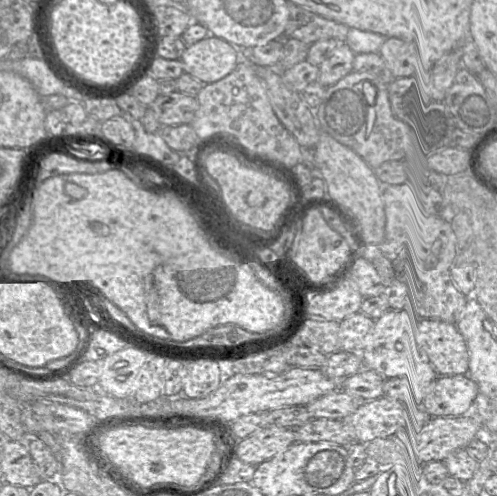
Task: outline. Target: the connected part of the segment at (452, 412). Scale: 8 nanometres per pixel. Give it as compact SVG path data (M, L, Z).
M466 376L438 377L422 402L432 418L456 418L469 414L479 395L478 386Z

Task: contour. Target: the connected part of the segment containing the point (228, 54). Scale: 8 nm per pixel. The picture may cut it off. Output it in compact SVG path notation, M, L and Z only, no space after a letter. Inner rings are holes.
M209 34L187 46L180 57L184 72L204 83L216 82L231 73L240 61L240 50Z

